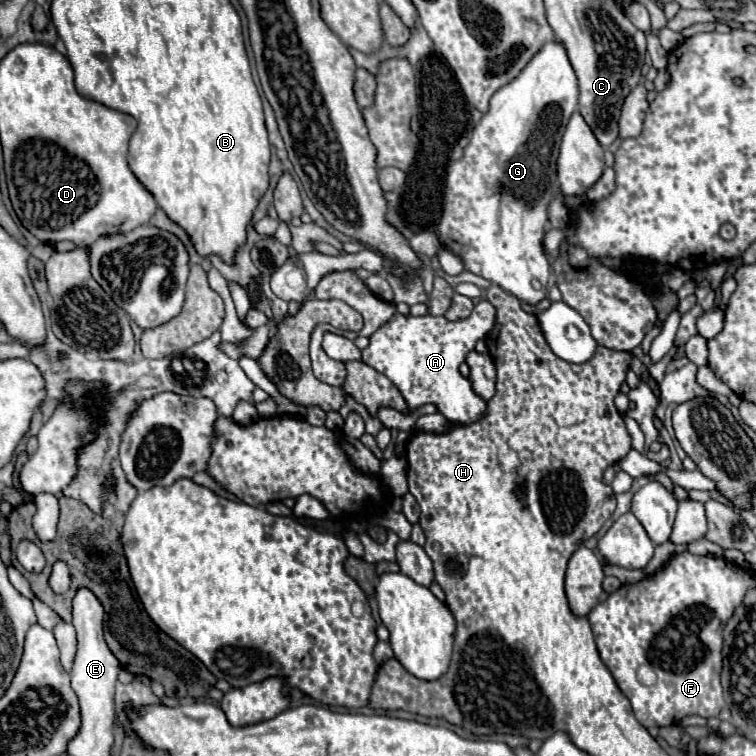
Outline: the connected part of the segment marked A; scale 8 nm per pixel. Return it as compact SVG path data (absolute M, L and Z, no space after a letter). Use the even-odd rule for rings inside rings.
M487 300L475 304L471 316L457 322L445 316L405 316L395 312L391 320L369 336L369 346L361 350L361 360L397 386L411 412L425 404L437 404L449 422L469 424L485 414L485 400L473 394L469 380L459 374L459 364L465 360L465 354L475 348L475 342L485 339L493 322L495 308Z

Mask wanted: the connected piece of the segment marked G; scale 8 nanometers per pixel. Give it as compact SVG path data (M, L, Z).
M545 42L519 76L493 94L489 112L473 128L463 158L451 162L447 170L443 214L437 226L443 248L459 256L469 272L483 276L531 306L547 298L549 258L543 250L543 234L549 224L547 206L555 194L561 134L565 132L569 116L577 110L577 98L577 76L563 42Z

